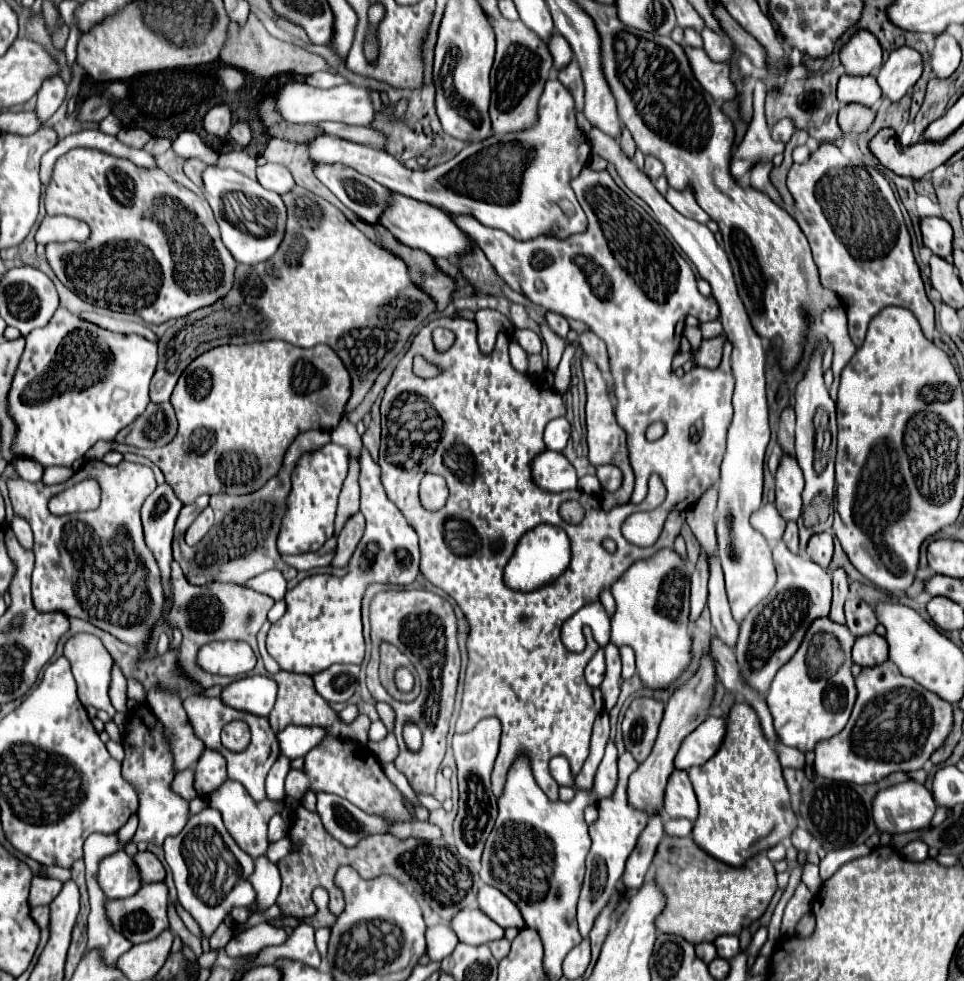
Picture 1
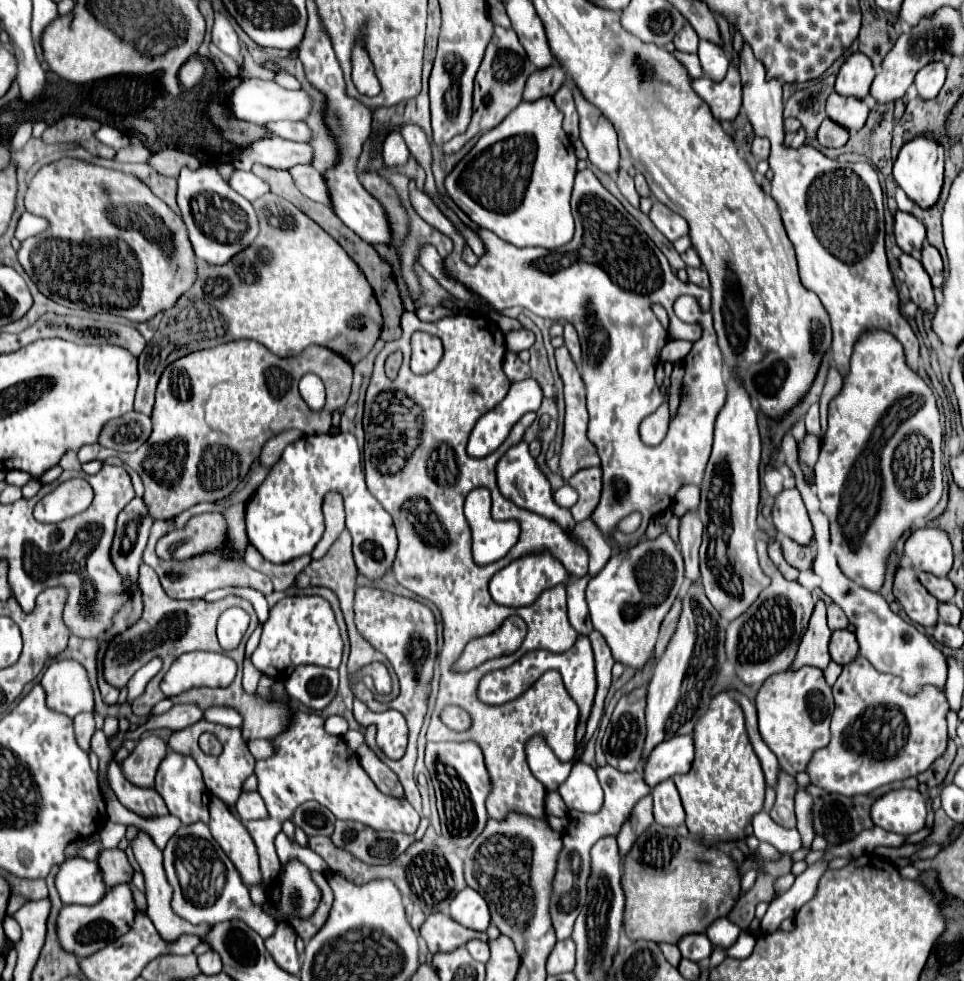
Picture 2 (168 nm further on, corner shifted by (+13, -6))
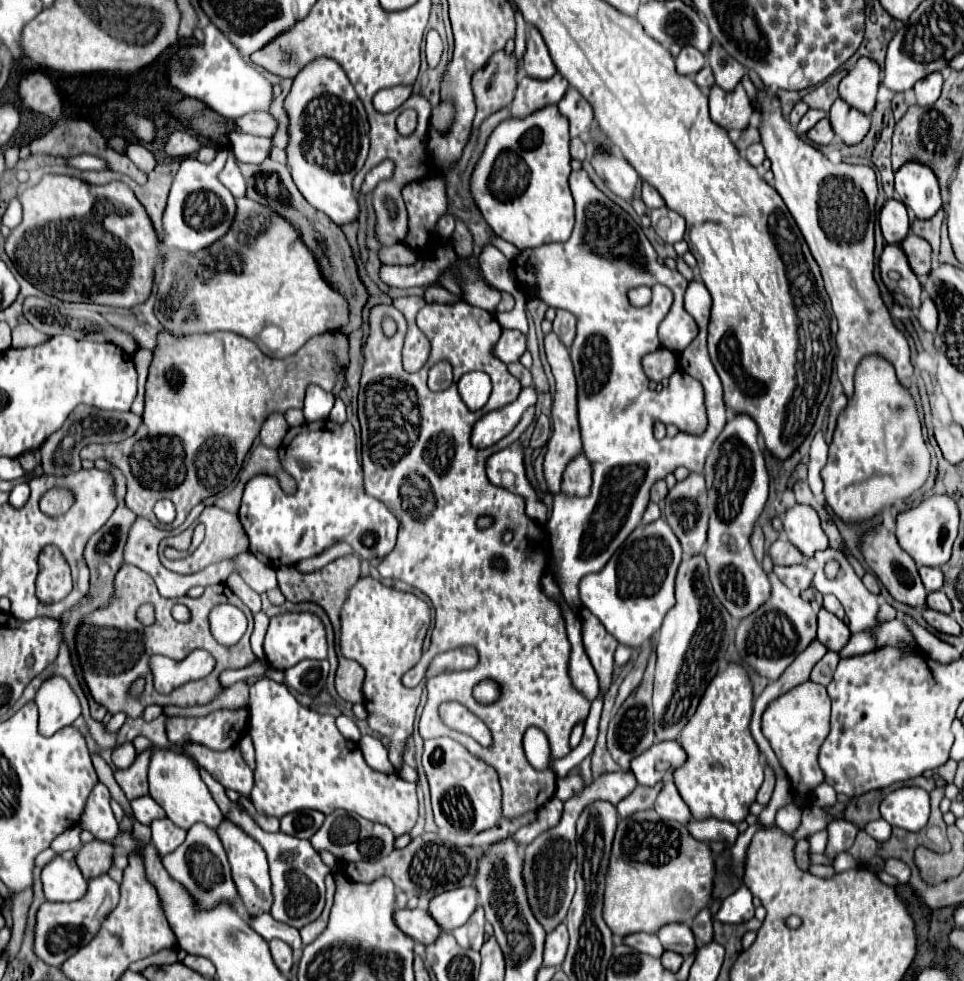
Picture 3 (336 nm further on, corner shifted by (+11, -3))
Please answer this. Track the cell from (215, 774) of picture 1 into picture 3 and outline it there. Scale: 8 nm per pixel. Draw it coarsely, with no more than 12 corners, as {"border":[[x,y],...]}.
{"border":[[174,748],[150,760],[150,796],[176,826],[224,820],[196,762]]}

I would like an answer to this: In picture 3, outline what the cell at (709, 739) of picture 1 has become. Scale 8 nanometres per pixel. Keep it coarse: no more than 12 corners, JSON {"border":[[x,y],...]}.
{"border":[[676,740],[654,744],[632,762],[642,786],[654,786],[686,762]]}

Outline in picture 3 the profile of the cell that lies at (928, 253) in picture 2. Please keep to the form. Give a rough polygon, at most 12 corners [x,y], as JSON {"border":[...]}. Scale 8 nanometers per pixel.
{"border":[[908,234],[900,248],[918,276],[932,270],[932,246]]}

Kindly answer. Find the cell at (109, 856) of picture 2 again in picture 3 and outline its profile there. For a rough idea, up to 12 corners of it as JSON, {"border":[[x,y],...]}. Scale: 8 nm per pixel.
{"border":[[92,840],[78,850],[76,862],[86,878],[108,874],[114,846]]}

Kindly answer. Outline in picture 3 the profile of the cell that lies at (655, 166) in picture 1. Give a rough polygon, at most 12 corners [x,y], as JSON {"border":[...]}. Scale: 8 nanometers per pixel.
{"border":[[642,182],[642,200],[652,208],[664,204],[658,190],[648,182]]}

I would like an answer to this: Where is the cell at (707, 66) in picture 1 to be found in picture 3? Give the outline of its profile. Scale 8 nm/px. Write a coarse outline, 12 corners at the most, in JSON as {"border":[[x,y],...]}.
{"border":[[710,88],[710,118],[744,130],[752,116],[746,90]]}

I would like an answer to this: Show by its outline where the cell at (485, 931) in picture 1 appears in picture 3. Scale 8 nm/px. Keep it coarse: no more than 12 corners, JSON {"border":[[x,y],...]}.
{"border":[[420,908],[394,918],[416,942],[434,944],[442,928]]}

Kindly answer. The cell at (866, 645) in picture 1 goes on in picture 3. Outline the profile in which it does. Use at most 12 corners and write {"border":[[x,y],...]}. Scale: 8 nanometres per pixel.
{"border":[[824,608],[818,612],[818,640],[840,652],[848,626]]}

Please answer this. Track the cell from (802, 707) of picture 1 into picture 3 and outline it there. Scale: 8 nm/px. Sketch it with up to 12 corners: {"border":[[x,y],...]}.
{"border":[[806,680],[762,716],[794,794],[824,780],[830,732],[826,686]]}

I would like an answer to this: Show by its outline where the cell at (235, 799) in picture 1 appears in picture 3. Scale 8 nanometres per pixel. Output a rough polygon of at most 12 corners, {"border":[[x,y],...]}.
{"border":[[240,826],[216,828],[248,914],[268,912],[266,852]]}

